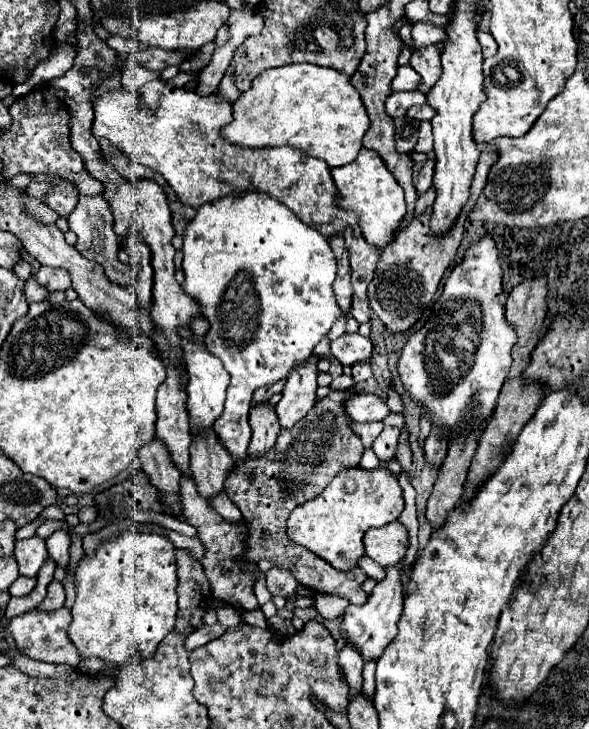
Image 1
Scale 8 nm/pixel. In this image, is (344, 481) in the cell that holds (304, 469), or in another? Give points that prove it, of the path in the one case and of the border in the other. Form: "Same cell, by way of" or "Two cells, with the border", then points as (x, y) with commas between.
Two cells, with the border (286, 521), (297, 506), (319, 496), (339, 472), (342, 472), (345, 468), (357, 467), (359, 465)

